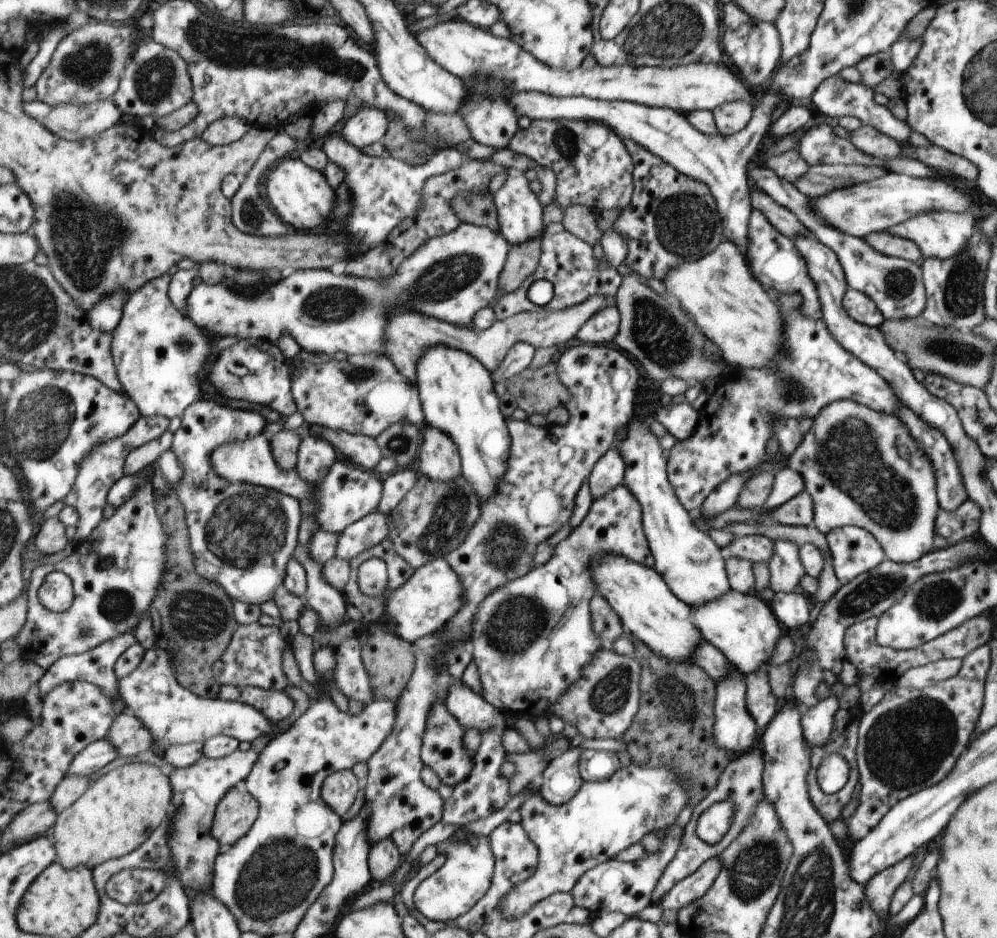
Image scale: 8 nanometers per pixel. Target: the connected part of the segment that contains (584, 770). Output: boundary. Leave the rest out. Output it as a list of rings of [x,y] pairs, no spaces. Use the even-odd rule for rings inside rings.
[[[585,749],[579,759],[579,774],[583,781],[603,781],[620,768],[613,752]]]

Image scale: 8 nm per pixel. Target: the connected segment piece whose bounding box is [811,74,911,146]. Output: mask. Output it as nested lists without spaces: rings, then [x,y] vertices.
[[[838,74],[828,77],[825,81],[817,86],[816,91],[812,94],[812,107],[815,113],[828,117],[850,116],[857,118],[861,125],[871,126],[880,134],[887,135],[888,138],[895,139],[897,143],[907,145],[911,128],[904,121],[897,119],[885,106],[879,106],[873,101],[873,90],[862,86],[858,83],[847,83],[838,78]]]

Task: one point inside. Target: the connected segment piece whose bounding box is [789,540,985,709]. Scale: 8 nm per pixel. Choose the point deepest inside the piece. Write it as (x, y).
(819, 656)

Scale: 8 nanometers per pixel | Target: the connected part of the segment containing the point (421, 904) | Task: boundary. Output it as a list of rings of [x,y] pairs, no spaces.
[[[474,834],[453,836],[436,845],[437,854],[443,854],[443,865],[425,880],[413,893],[415,909],[429,921],[449,921],[469,910],[483,897],[490,885],[494,859],[487,838]]]

